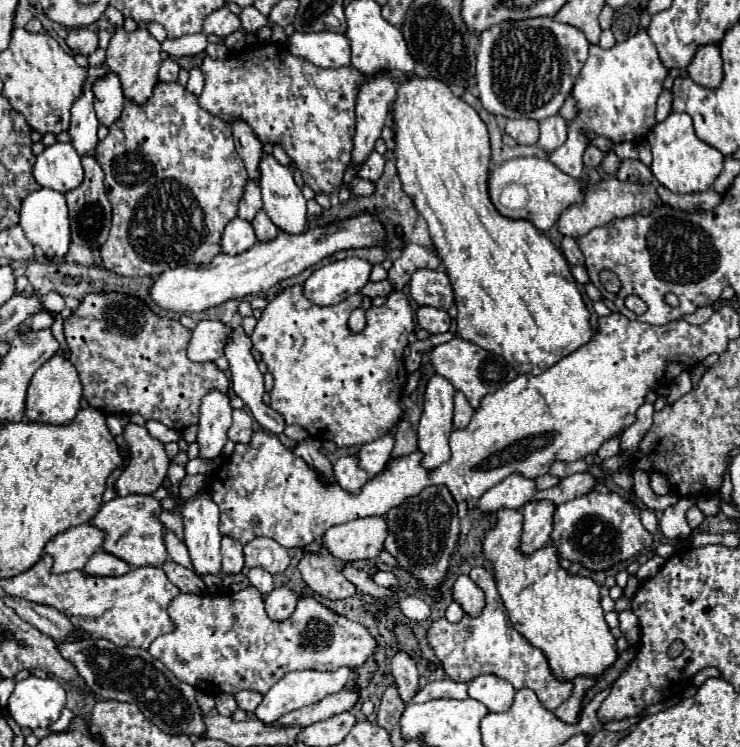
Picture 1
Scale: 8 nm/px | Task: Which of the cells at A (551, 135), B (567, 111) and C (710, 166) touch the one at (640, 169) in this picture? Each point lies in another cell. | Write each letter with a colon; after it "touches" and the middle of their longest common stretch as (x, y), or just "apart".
A: apart
B: apart
C: touches (652, 173)

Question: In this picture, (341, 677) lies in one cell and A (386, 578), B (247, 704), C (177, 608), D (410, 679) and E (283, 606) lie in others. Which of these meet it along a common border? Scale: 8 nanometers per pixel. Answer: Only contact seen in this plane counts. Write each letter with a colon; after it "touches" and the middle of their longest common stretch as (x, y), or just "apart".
A: apart
B: touches (258, 704)
C: touches (306, 669)
D: apart
E: apart

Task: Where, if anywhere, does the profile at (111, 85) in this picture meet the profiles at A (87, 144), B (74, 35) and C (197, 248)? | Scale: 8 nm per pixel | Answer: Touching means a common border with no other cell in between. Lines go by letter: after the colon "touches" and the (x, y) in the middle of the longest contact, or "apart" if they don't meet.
A: touches (94, 97)
B: apart
C: touches (120, 113)

